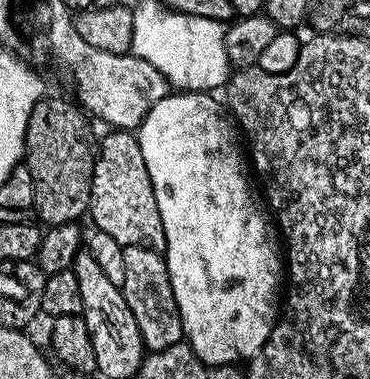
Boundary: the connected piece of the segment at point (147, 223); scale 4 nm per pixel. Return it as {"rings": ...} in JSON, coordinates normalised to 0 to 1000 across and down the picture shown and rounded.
{"rings":[[[343,340],[292,346],[281,364],[268,364],[254,462],[249,464],[249,517],[238,522],[235,559],[249,562],[249,594],[286,609],[286,620],[319,631],[338,646],[392,646],[400,657],[424,662],[443,652],[443,602],[438,567],[427,557],[427,536],[416,525],[416,493],[405,483],[405,451],[395,451],[395,420],[384,420],[378,364],[365,348]]]}

